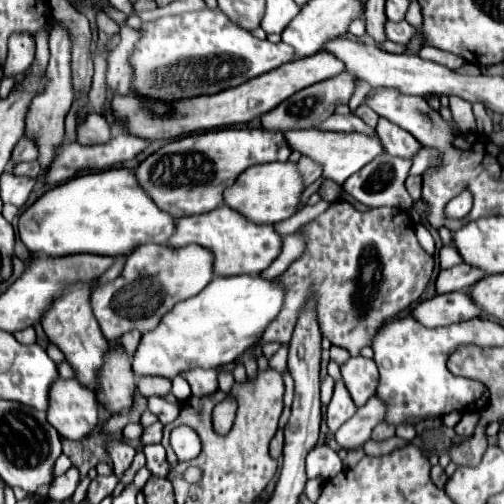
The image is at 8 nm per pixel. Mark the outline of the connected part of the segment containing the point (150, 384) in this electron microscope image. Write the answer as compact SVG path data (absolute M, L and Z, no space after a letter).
M139 377L137 379L137 391L143 397L151 395L167 395L171 391L171 381L165 377Z

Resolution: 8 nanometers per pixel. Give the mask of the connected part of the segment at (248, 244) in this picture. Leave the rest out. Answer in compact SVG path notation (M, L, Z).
M223 205L207 215L195 215L177 219L175 235L171 237L173 247L197 243L213 251L215 275L261 275L281 253L283 239L273 225L257 225L247 221L239 211Z

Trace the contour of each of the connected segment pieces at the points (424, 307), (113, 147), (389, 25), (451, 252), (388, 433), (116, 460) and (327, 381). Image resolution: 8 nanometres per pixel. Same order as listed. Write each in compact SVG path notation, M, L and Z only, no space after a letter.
M455 291L445 295L435 295L419 303L413 311L413 317L419 319L425 327L441 327L459 321L469 321L481 317L483 311L473 303L467 291Z
M117 133L111 143L103 143L103 145L79 145L79 143L67 143L59 149L59 159L55 159L55 167L51 167L51 171L47 173L47 183L49 185L61 185L65 181L69 181L71 177L77 177L77 175L83 175L87 171L101 171L101 169L109 169L117 163L123 163L123 161L129 161L129 159L135 159L139 153L143 153L147 147L149 147L149 139L143 139L143 137L137 137L137 135L131 135L131 133Z
M387 21L385 23L385 35L389 41L407 43L407 39L411 39L411 35L415 35L415 27L409 25L407 21L399 21L399 23Z
M442 248L439 253L439 265L441 269L451 269L455 265L463 263L463 259L459 257L459 253L453 248Z
M379 423L379 425L373 429L371 439L373 439L373 441L385 441L385 439L389 439L389 437L393 437L393 435L395 435L395 427L391 427L391 425L387 425L387 423Z
M107 443L107 449L111 453L111 459L113 459L113 471L117 475L117 479L121 481L125 471L131 467L133 463L133 457L135 457L135 449L125 445L125 443Z
M325 377L320 383L320 400L322 404L328 405L333 395L333 379Z

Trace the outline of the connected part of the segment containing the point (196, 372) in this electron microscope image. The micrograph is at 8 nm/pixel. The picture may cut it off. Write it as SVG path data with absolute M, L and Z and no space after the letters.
M211 367L211 369L187 369L181 373L181 377L189 383L193 397L205 397L217 391L217 379L219 379L219 367Z

